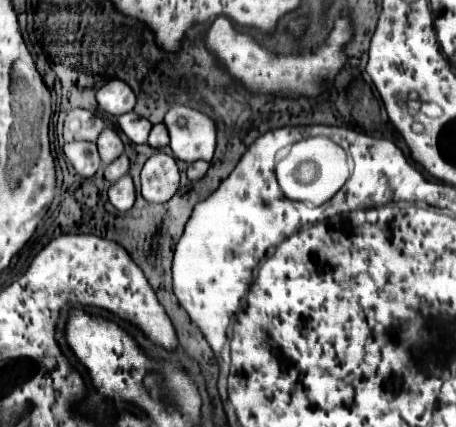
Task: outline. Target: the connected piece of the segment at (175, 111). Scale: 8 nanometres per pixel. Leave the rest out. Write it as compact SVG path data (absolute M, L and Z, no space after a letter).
M172 104L164 116L164 124L176 158L188 164L196 160L212 160L216 148L216 124L212 118L190 106Z

